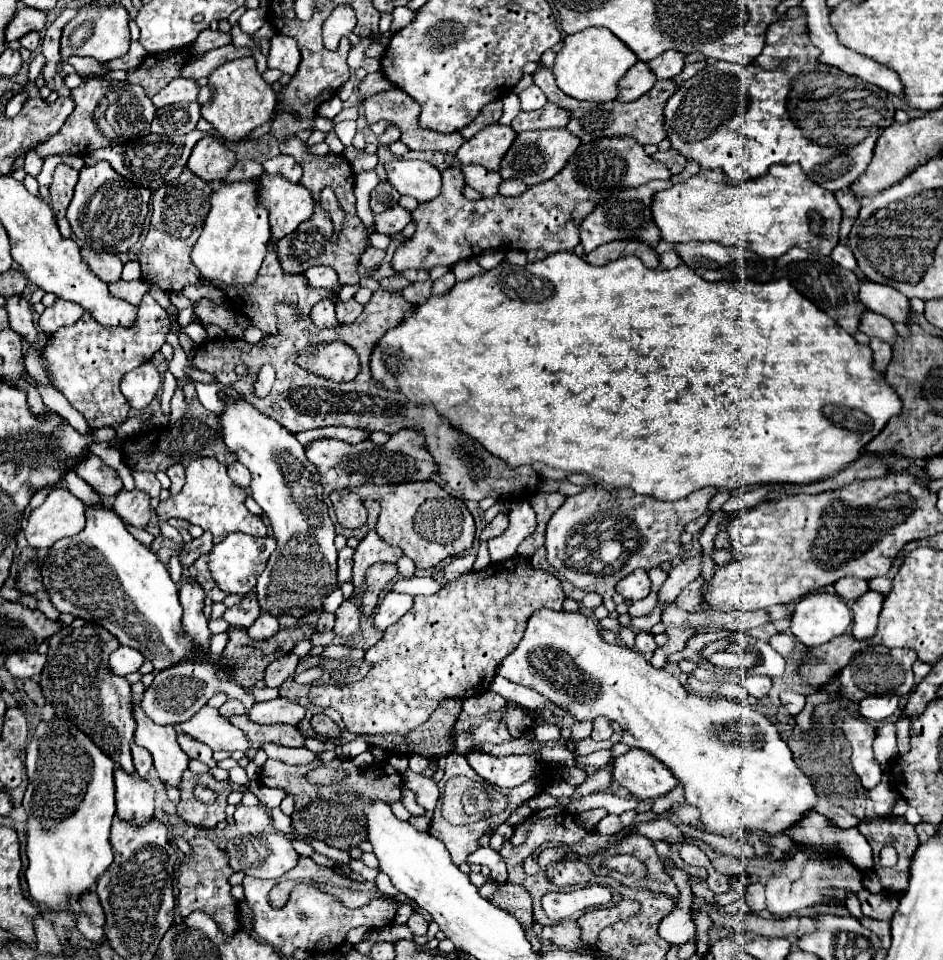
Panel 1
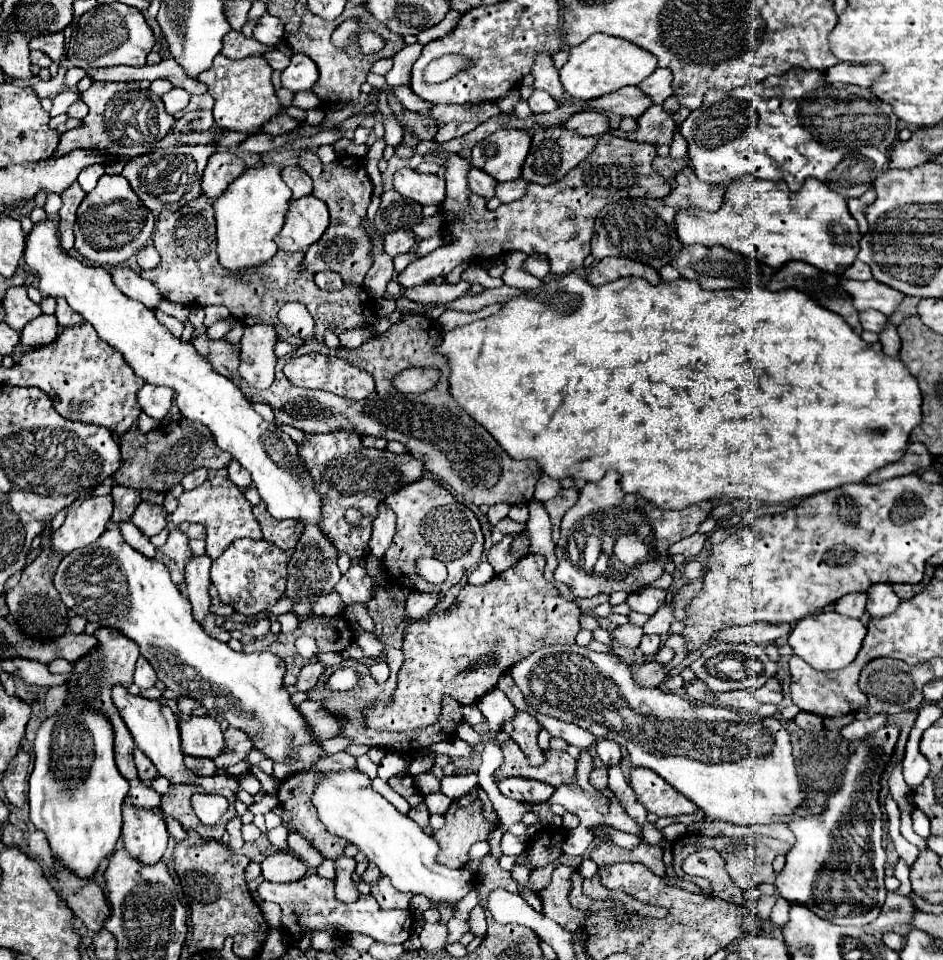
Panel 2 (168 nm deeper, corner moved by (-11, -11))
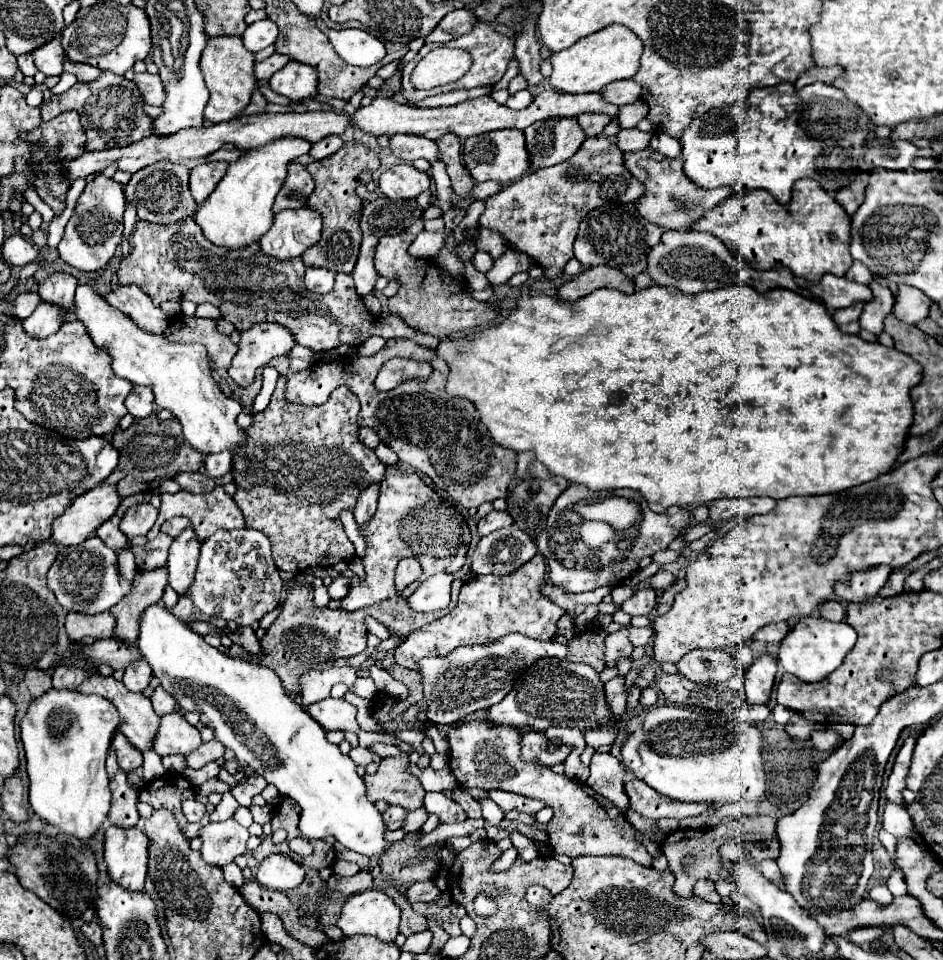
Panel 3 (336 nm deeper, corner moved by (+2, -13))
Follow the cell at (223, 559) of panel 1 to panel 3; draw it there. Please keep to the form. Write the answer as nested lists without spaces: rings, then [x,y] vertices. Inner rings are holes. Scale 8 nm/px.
[[[218,530],[202,542],[196,580],[188,596],[194,606],[208,616],[234,620],[240,626],[258,622],[280,604],[284,580],[272,560],[270,542],[258,530]]]

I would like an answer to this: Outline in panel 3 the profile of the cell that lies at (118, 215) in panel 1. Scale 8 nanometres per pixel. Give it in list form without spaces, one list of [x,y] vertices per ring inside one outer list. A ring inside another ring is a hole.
[[[98,174],[92,182],[86,184],[84,192],[80,194],[80,198],[76,202],[74,214],[66,224],[64,238],[60,240],[60,244],[57,246],[60,258],[70,266],[74,262],[76,262],[76,266],[78,266],[78,262],[86,266],[88,252],[90,252],[90,238],[94,238],[94,270],[104,268],[112,260],[112,256],[114,256],[114,252],[122,240],[124,208],[126,208],[126,200],[122,194],[122,184],[114,182],[112,178]]]

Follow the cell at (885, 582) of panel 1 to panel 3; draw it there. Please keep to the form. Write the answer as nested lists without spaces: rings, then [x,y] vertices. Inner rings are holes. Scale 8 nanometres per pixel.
[[[910,566],[910,568],[904,568],[904,570],[894,570],[894,572],[890,574],[888,582],[884,584],[884,588],[880,590],[880,596],[896,596],[896,594],[904,592],[902,582],[904,582],[904,578],[906,578],[910,572],[912,572],[912,566]]]

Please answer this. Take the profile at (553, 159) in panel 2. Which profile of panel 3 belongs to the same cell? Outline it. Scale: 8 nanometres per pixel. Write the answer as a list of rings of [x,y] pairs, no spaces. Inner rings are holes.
[[[550,118],[534,122],[524,130],[524,136],[530,172],[556,166],[572,158],[586,140],[586,134],[580,130],[576,118]]]

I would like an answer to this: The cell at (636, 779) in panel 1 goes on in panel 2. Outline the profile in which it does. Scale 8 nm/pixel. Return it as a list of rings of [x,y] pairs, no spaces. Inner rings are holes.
[[[633,768],[631,770],[631,788],[637,796],[637,802],[641,802],[647,812],[653,812],[657,816],[681,816],[681,814],[695,814],[699,808],[689,798],[681,796],[661,780],[653,770],[645,768]]]

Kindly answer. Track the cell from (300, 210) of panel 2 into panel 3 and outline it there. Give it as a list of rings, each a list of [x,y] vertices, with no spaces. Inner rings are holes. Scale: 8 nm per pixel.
[[[310,208],[282,210],[274,216],[272,228],[260,238],[262,252],[274,258],[296,258],[320,240],[322,216]]]

